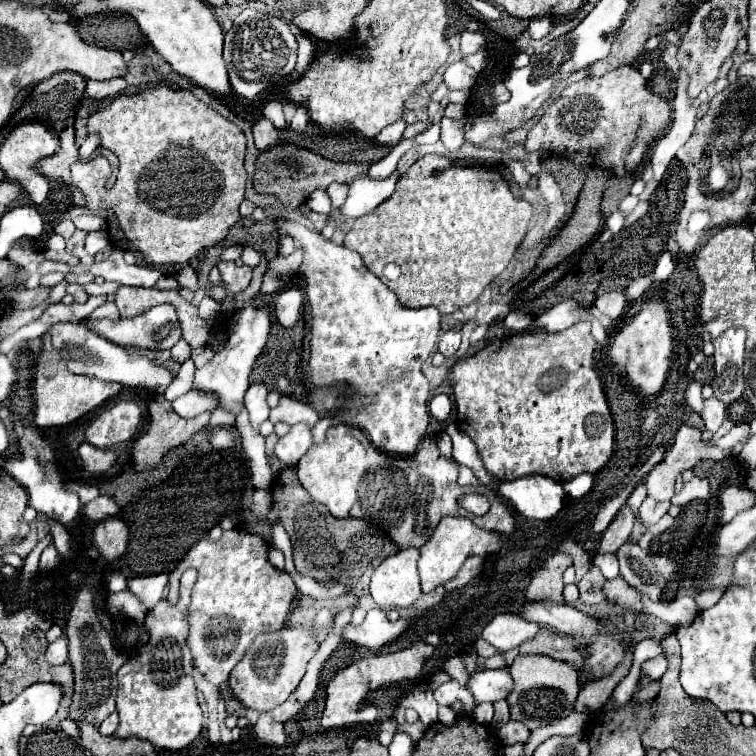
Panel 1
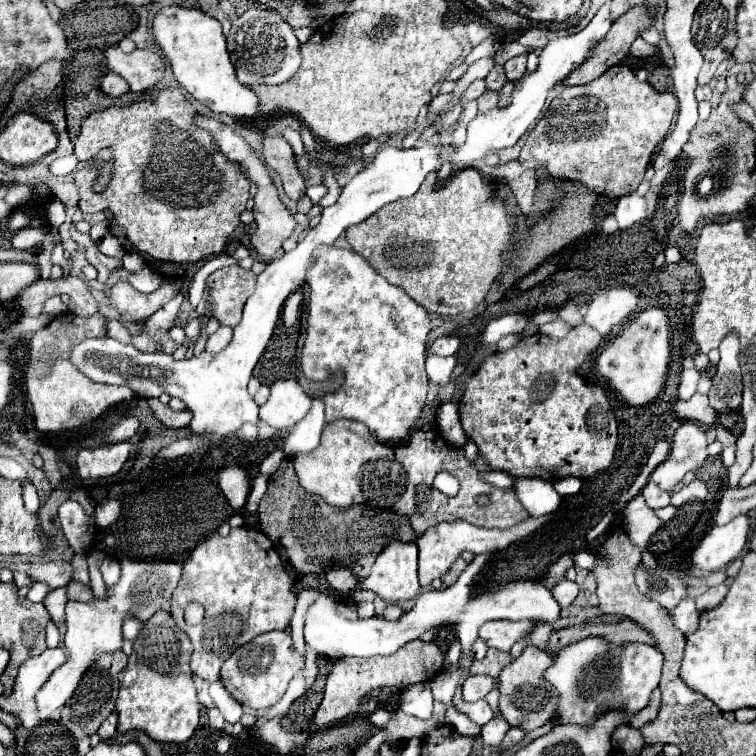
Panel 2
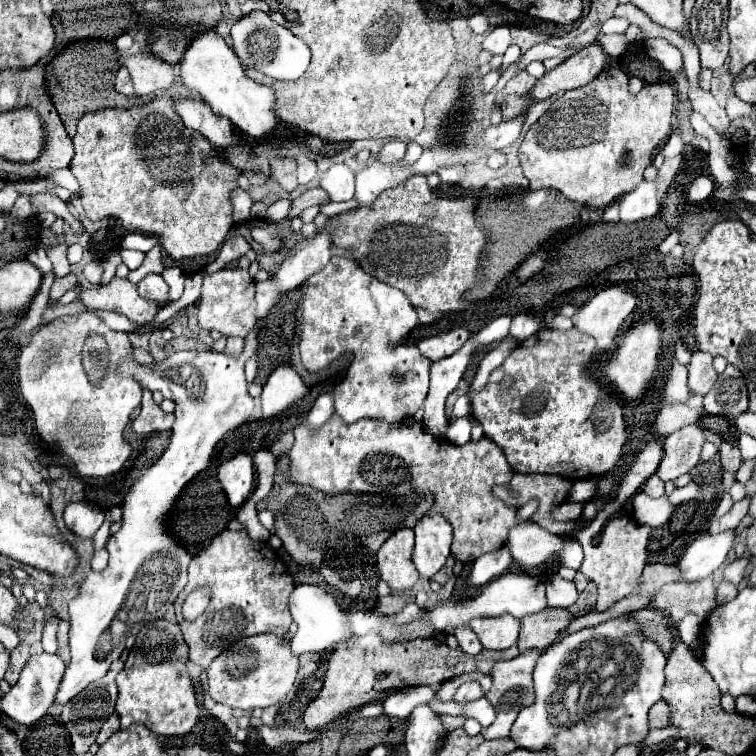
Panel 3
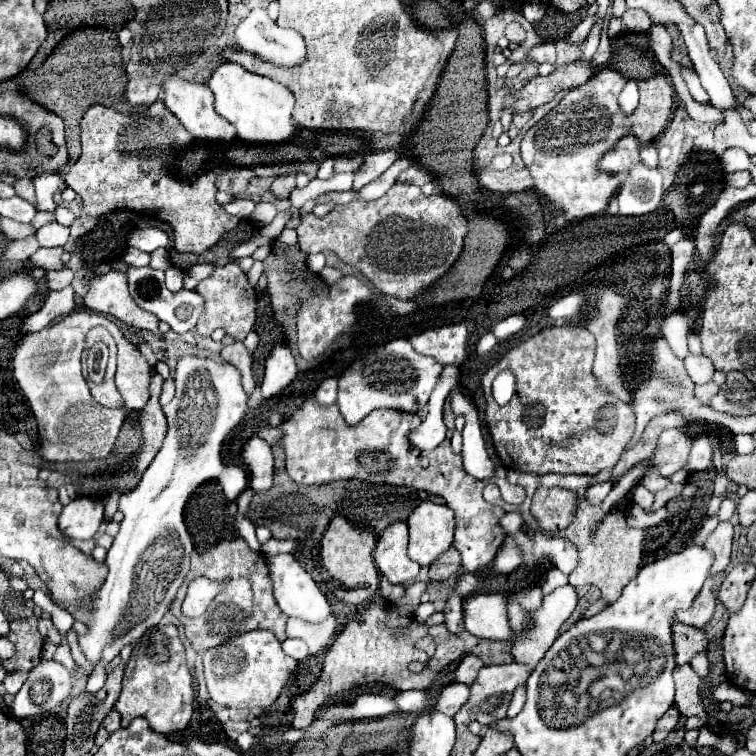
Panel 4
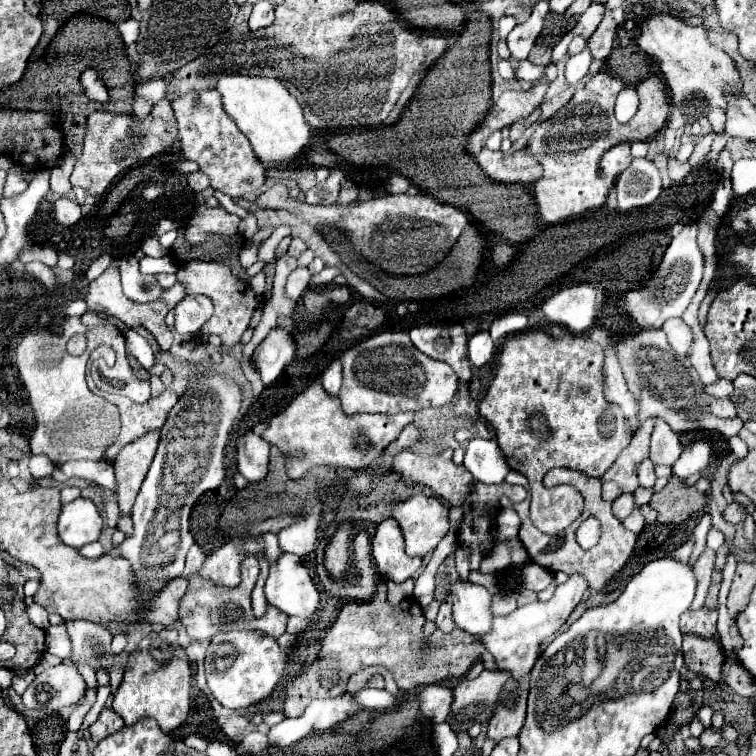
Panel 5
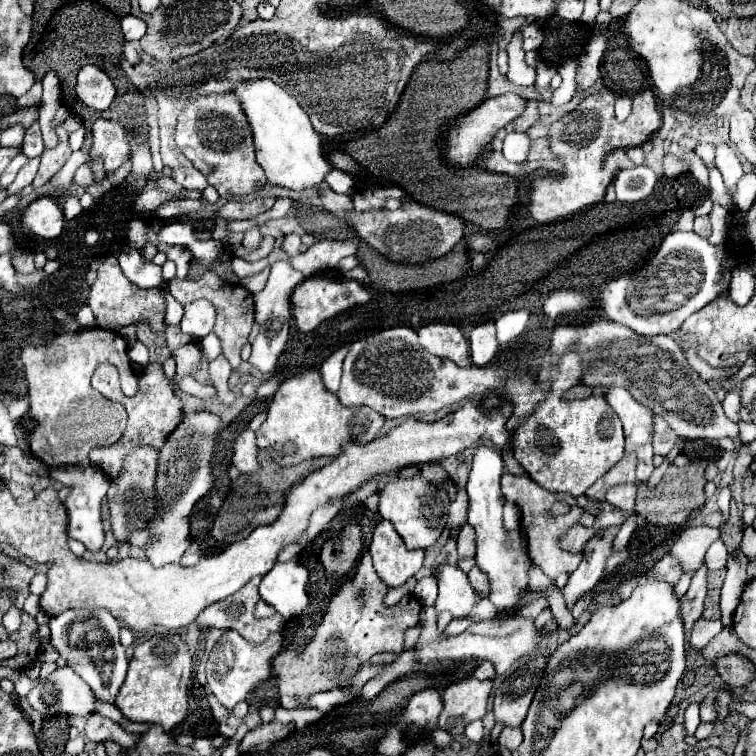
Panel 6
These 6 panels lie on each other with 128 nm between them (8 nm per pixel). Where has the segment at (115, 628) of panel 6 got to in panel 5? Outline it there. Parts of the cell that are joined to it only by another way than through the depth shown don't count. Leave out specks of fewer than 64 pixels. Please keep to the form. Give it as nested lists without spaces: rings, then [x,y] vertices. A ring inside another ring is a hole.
[[[50,614],[50,624],[64,622],[72,640],[72,660],[92,666],[94,670],[114,668],[114,656],[110,652],[112,634],[94,622],[88,620],[62,620],[58,614]]]

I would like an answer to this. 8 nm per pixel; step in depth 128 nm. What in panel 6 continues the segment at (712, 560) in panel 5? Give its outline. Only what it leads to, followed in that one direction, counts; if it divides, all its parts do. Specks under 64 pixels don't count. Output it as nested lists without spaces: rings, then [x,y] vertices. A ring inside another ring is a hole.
[[[702,564],[696,574],[692,576],[692,584],[684,596],[684,604],[682,604],[682,620],[686,626],[686,634],[690,632],[692,624],[700,618],[702,608],[704,608],[704,598],[706,598],[706,572],[708,568]]]

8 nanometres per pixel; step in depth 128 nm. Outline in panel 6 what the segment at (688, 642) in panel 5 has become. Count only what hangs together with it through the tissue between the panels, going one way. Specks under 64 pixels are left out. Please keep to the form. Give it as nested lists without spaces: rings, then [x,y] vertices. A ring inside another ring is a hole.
[[[726,654],[726,656],[714,658],[712,668],[718,672],[718,676],[722,678],[722,682],[728,688],[740,688],[754,678],[752,676],[752,666],[736,654]]]

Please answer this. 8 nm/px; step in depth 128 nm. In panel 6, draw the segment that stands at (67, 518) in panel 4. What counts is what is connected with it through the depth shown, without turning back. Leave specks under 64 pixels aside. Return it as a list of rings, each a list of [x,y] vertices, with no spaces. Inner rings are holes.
[[[78,466],[50,468],[50,476],[58,478],[58,482],[62,482],[64,486],[72,486],[72,494],[64,502],[66,512],[68,512],[68,538],[80,540],[90,552],[100,550],[104,542],[104,530],[102,530],[102,520],[100,520],[100,502],[106,496],[110,478],[96,466],[88,466],[86,470],[78,470]]]

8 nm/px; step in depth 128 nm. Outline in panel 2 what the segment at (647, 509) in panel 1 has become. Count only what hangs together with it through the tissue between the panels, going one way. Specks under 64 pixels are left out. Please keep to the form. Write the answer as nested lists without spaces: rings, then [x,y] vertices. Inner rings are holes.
[[[648,482],[648,484],[644,486],[642,494],[644,494],[644,498],[646,498],[646,504],[648,504],[652,510],[658,510],[658,508],[664,508],[664,506],[670,504],[670,494],[664,492],[664,490],[660,490],[660,488],[656,488],[652,482]]]

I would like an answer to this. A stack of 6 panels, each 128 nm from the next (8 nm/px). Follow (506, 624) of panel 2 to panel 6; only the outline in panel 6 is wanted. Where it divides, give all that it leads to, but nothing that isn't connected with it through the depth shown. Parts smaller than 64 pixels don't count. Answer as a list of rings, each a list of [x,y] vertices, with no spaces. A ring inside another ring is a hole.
[[[442,564],[436,572],[438,580],[438,600],[434,602],[434,610],[450,610],[454,618],[466,618],[482,600],[480,592],[474,590],[468,576],[456,568]]]

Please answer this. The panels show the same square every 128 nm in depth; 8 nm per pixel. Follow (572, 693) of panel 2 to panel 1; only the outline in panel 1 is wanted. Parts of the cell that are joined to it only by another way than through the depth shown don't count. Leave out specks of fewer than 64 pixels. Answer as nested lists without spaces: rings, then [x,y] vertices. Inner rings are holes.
[[[656,656],[656,658],[646,660],[646,662],[642,664],[642,672],[648,674],[650,678],[654,678],[654,680],[660,680],[662,674],[666,672],[666,666],[668,666],[666,656]]]

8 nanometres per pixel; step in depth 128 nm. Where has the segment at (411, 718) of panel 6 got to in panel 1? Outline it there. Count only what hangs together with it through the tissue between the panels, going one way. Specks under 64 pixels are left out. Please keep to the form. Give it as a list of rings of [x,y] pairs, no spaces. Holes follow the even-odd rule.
[[[508,668],[476,672],[468,682],[468,690],[472,692],[476,702],[506,700],[508,694],[512,692],[512,686],[514,686],[514,680],[508,674]]]

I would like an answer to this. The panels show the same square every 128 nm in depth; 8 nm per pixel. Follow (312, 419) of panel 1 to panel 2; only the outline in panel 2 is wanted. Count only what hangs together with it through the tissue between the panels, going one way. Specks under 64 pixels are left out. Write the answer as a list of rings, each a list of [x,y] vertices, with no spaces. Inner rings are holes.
[[[278,380],[270,386],[270,398],[260,406],[260,418],[276,428],[288,430],[306,416],[312,400],[296,380]]]

